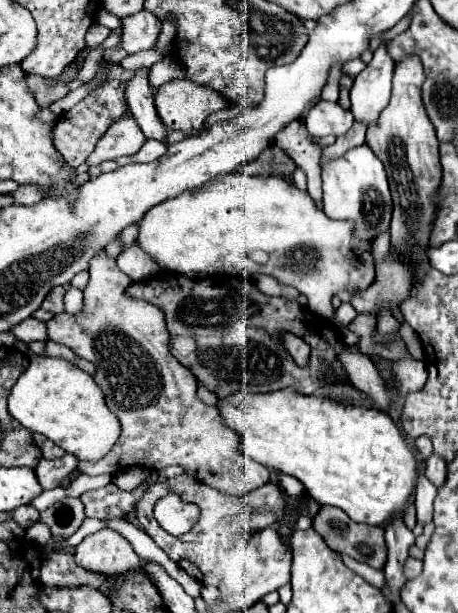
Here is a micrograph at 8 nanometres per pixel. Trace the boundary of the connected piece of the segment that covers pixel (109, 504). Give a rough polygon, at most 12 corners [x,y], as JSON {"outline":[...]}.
{"outline":[[153,471],[137,489],[115,483],[81,495],[85,517],[127,519],[145,491],[157,483]]}

